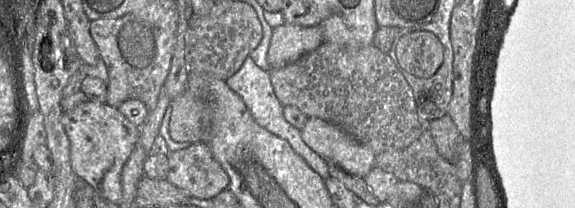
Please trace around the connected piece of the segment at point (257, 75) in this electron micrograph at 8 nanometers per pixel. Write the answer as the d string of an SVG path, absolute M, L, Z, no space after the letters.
M248 56L241 68L233 76L225 80L225 82L242 98L253 119L261 127L287 141L295 153L302 157L308 166L318 173L323 180L329 177L329 163L312 150L302 140L300 130L288 123L284 118L283 105L274 93L269 72L260 69Z

